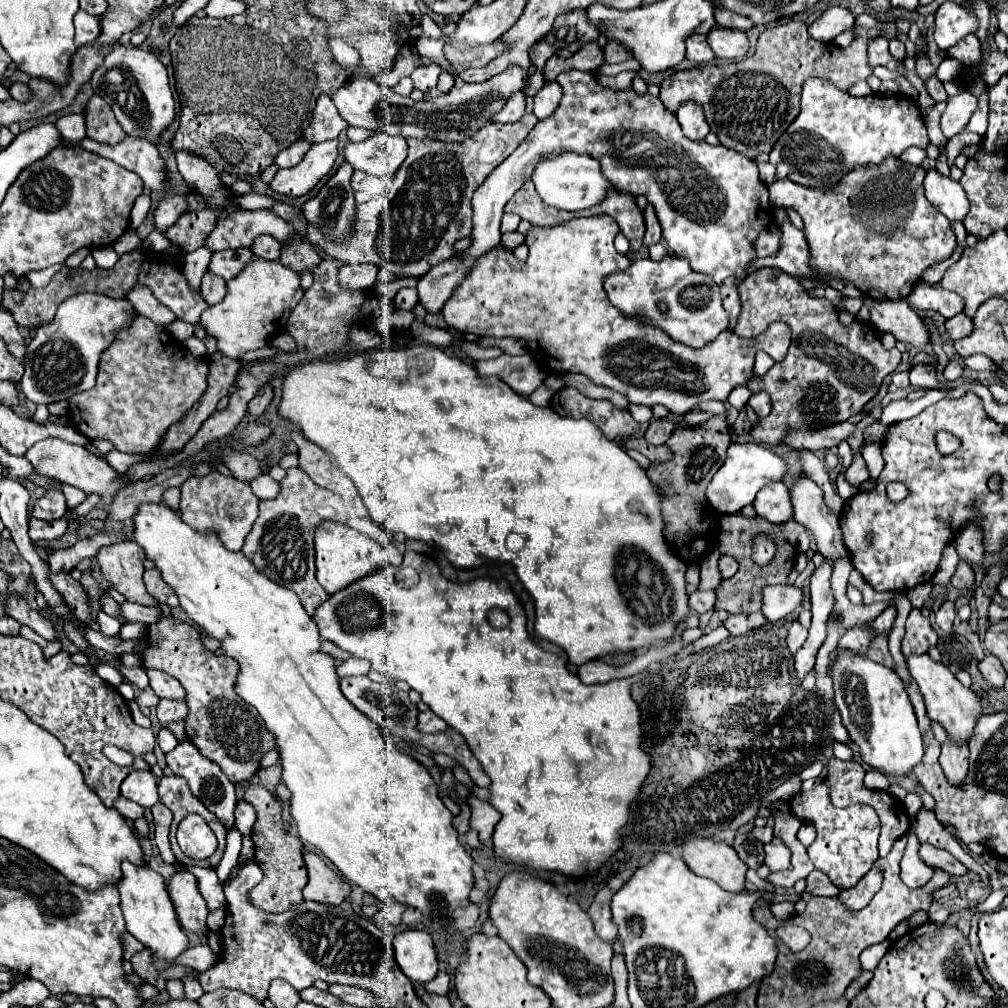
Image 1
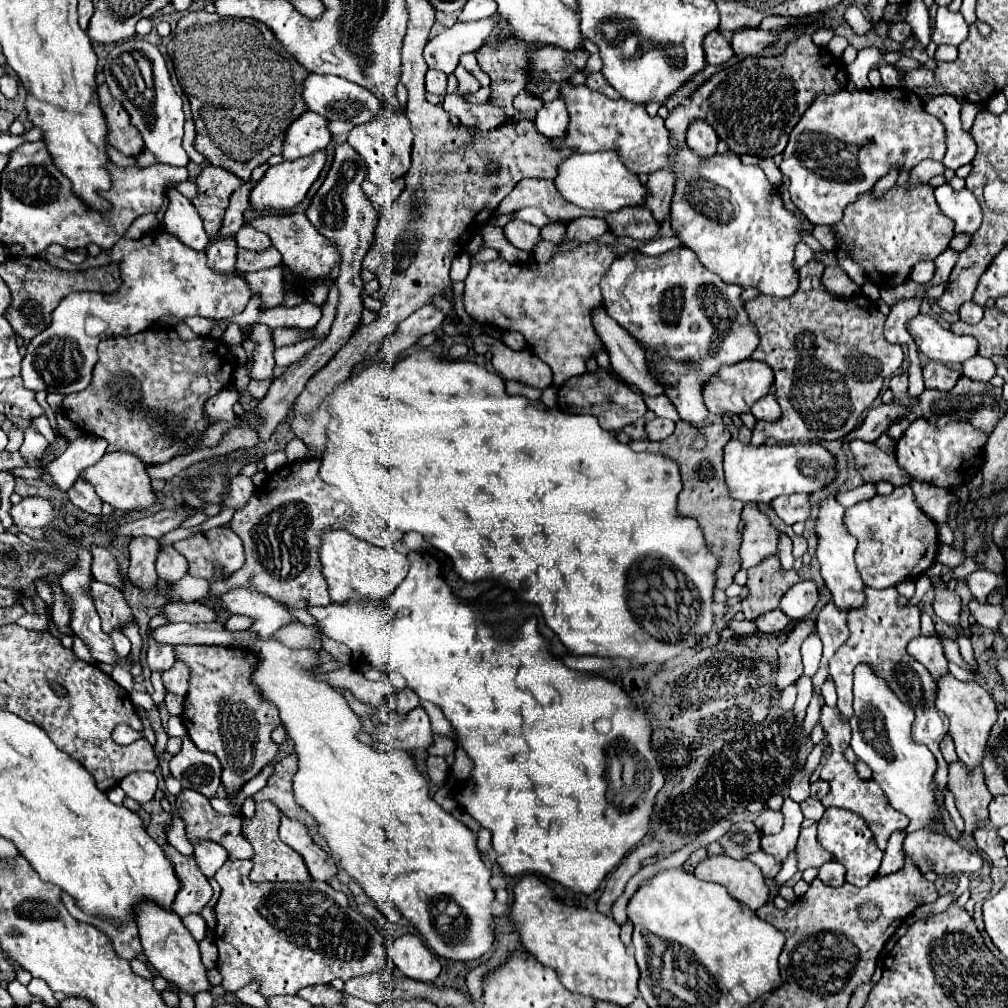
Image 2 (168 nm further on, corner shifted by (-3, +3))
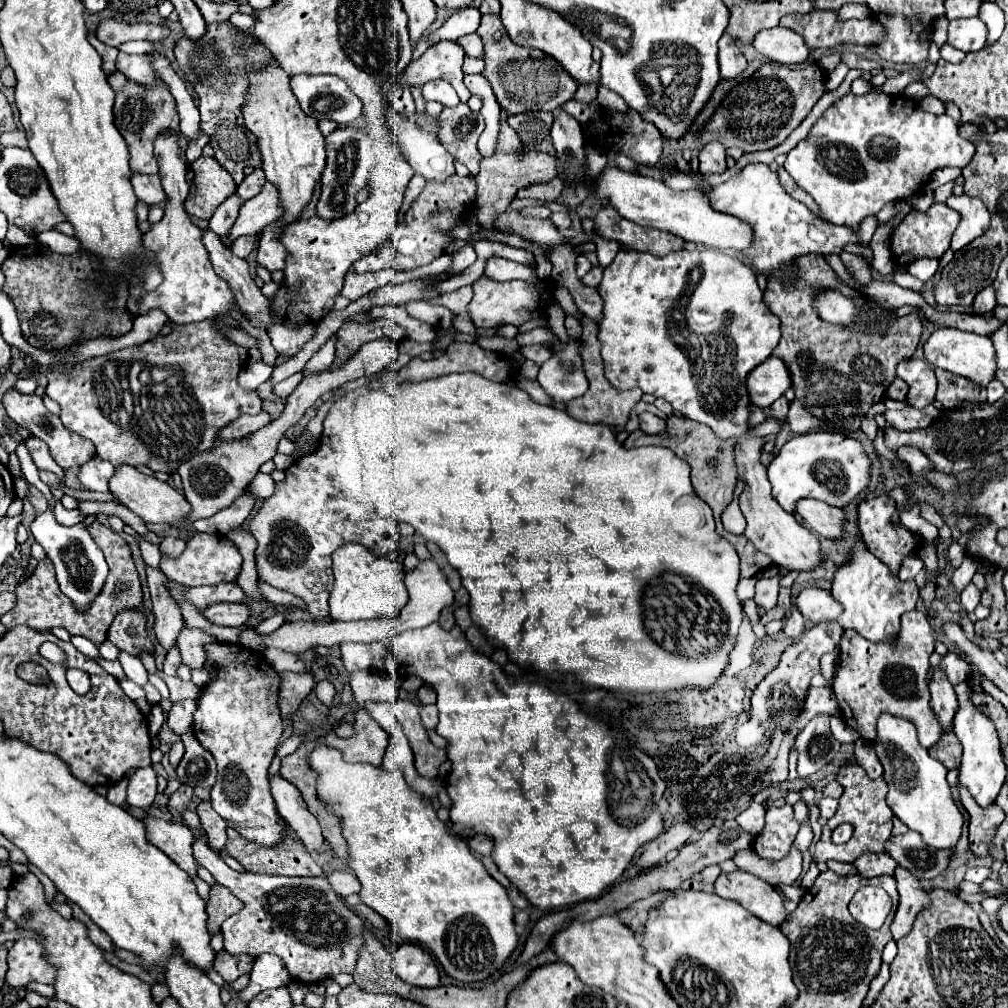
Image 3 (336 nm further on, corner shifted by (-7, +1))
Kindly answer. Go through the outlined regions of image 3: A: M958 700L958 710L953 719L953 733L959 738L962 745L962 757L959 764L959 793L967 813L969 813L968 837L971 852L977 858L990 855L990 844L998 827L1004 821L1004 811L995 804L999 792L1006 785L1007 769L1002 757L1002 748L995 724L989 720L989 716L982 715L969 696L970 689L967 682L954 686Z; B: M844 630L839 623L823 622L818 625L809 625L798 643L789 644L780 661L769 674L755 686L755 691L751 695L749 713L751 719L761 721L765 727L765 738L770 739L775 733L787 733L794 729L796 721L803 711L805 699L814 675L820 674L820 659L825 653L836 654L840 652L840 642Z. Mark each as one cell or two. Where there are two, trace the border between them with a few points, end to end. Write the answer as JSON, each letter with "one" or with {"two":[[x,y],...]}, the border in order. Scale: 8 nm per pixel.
{"A":{"two":[[959,786],[964,787],[981,806],[994,803]]},"B":"one"}

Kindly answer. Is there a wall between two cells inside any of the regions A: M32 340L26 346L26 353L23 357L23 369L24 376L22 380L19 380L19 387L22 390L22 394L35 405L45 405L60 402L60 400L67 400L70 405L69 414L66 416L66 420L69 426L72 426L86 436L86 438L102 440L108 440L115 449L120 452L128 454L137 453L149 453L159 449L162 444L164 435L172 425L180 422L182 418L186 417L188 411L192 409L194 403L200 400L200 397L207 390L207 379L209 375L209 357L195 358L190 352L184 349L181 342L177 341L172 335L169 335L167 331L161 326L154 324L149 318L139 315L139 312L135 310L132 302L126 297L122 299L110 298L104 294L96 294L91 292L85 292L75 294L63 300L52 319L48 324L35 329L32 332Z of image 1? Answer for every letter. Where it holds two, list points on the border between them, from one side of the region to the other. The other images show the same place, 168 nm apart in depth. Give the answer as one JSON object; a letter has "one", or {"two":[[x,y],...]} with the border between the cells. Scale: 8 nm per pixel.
{"A":{"two":[[139,315],[115,335],[99,357],[92,387],[67,400]]}}

